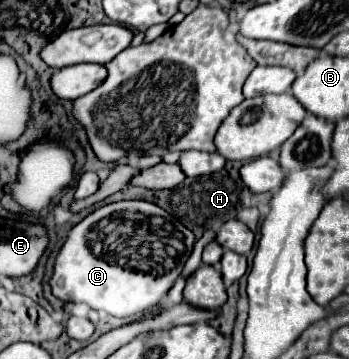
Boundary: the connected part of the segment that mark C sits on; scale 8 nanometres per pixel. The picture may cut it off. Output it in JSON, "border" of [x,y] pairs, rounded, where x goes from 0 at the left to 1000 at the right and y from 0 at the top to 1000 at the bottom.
{"border":[[[436,563],[304,568],[195,646],[155,724],[143,802],[178,841],[241,841],[264,864],[332,886],[407,880],[464,841],[516,769],[550,685],[556,652]]]}

